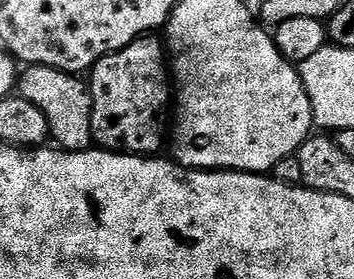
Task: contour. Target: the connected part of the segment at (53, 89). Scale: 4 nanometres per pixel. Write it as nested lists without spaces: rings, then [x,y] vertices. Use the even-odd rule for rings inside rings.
[[[30,65],[20,74],[19,93],[35,103],[39,111],[43,111],[49,136],[60,148],[71,153],[81,153],[94,144],[91,127],[93,96],[89,93],[88,84],[80,76],[64,73],[55,67]]]

